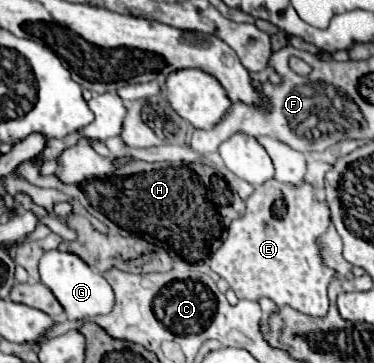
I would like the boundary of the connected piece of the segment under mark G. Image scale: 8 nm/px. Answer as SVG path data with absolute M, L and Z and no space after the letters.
M60 250L46 252L40 260L40 278L52 290L52 294L58 298L58 302L64 308L64 314L72 322L108 314L114 308L114 292L112 292L110 284L104 280L102 274L88 268L88 264L84 264L74 254L60 252Z

